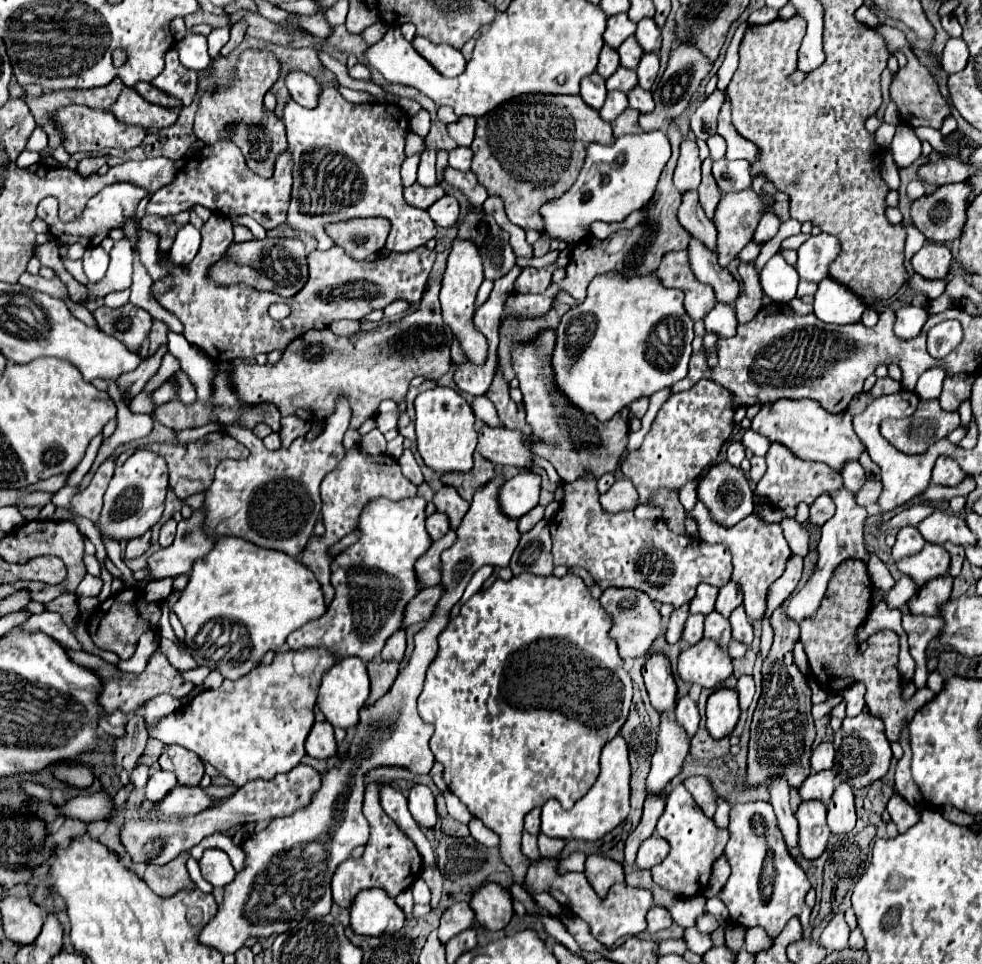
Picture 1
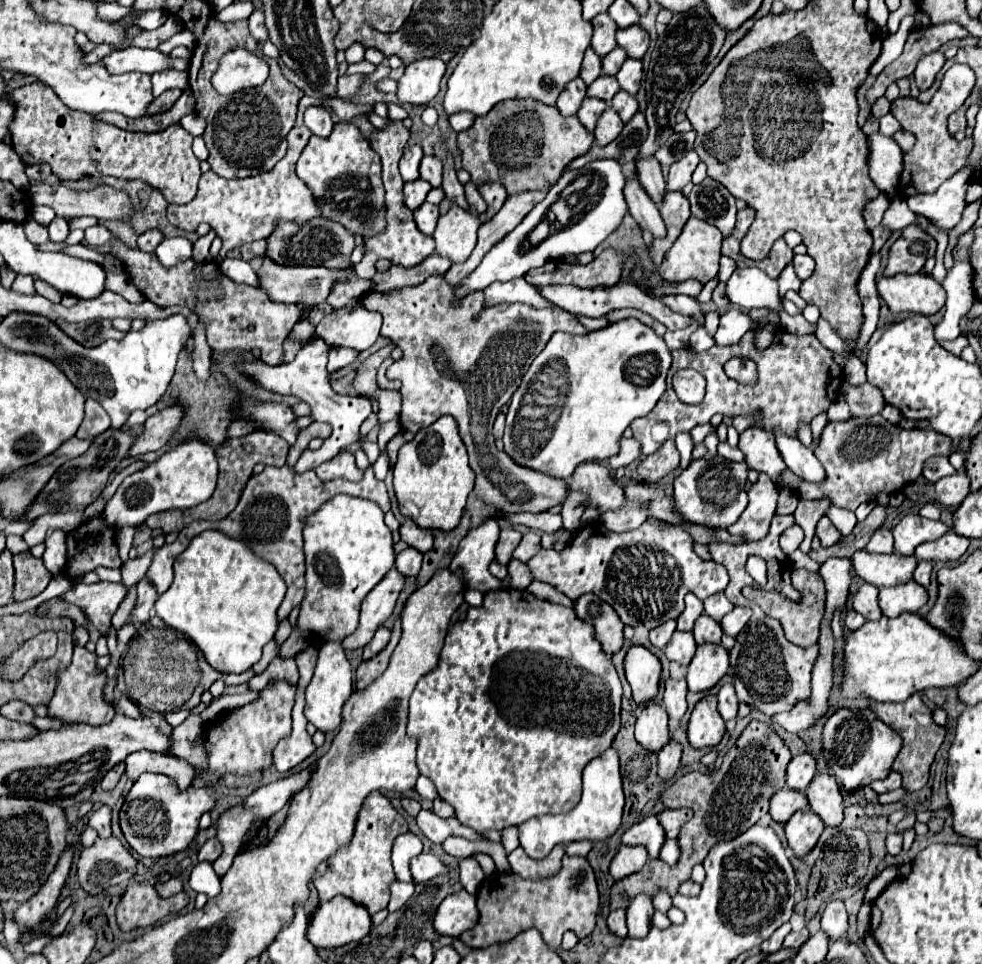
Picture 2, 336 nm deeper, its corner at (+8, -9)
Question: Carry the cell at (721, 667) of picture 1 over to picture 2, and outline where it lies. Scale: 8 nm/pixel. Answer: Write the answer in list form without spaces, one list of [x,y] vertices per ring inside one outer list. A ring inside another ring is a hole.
[[[700,644],[688,666],[688,690],[704,692],[728,672],[728,650],[720,644]]]

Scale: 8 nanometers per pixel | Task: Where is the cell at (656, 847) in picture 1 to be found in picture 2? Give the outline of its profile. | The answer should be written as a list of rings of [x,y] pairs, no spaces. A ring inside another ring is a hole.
[[[622,846],[610,864],[610,874],[614,880],[626,878],[634,872],[640,872],[646,860],[648,854],[644,846]]]

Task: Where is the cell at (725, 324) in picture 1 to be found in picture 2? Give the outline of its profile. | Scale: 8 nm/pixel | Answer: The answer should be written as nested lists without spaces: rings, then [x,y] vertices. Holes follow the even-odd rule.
[[[730,308],[728,312],[724,312],[720,316],[720,326],[718,332],[714,334],[716,346],[732,346],[734,342],[738,342],[744,332],[748,332],[752,328],[752,320],[748,318],[746,312],[740,312],[738,308]]]

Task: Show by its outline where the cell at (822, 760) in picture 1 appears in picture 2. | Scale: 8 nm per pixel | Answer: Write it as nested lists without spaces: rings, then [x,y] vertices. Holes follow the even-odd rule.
[[[804,752],[800,756],[794,756],[790,760],[790,766],[788,766],[788,774],[786,774],[786,784],[794,790],[800,790],[804,792],[808,788],[808,784],[812,782],[814,778],[814,772],[816,772],[816,760],[812,754]]]

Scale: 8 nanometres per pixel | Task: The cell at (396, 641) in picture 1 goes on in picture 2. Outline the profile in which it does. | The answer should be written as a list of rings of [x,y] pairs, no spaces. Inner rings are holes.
[[[384,626],[378,628],[376,634],[374,634],[374,638],[370,640],[370,644],[366,644],[366,648],[364,648],[364,660],[370,660],[370,658],[376,656],[380,650],[384,650],[386,644],[388,644],[388,640],[390,640],[390,630],[384,628]]]

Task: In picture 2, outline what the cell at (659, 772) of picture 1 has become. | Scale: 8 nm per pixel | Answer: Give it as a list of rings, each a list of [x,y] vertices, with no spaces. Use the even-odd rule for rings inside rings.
[[[648,702],[636,714],[636,740],[652,754],[662,750],[670,742],[668,714],[664,706]]]

